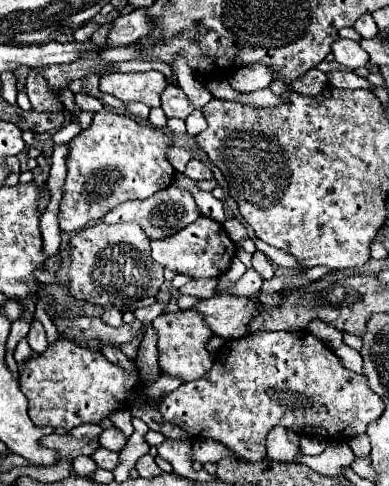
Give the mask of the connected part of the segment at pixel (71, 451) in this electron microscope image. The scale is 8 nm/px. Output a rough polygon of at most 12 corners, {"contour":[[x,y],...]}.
{"contour":[[49,434],[47,446],[59,450],[59,458],[75,458],[99,450],[97,438],[73,438]]}

